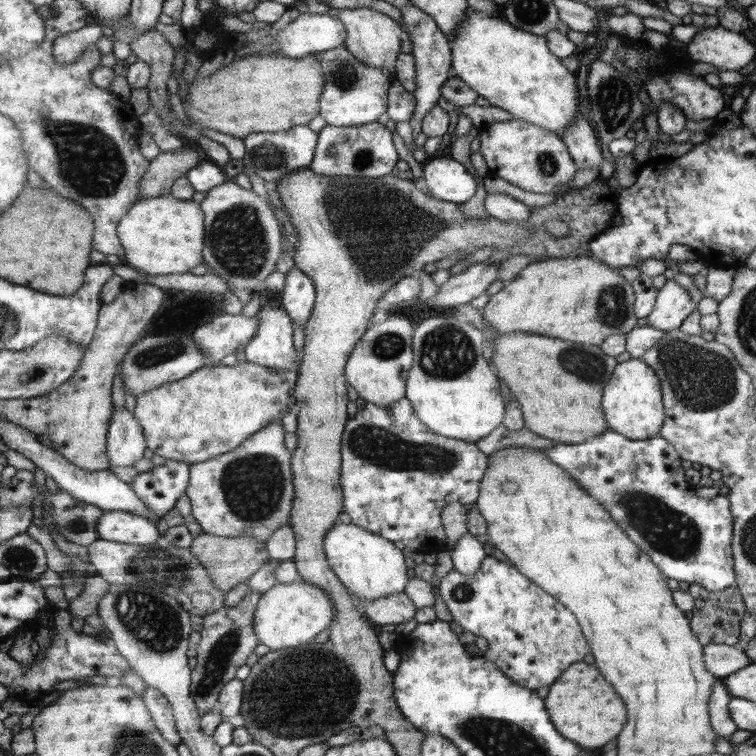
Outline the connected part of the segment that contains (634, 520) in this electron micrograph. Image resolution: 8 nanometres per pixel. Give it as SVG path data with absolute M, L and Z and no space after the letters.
M608 430L606 434L595 436L582 444L574 445L553 442L554 447L538 450L548 458L554 458L554 462L558 463L560 466L564 466L569 474L577 480L576 482L582 486L582 490L586 490L592 498L602 502L602 504L606 506L606 510L613 516L614 520L618 521L622 528L626 530L629 537L633 539L644 552L648 553L648 556L654 561L654 564L656 564L667 577L674 578L678 581L686 581L689 584L700 584L700 586L712 592L729 589L735 586L736 575L734 572L734 556L731 549L734 519L730 510L728 497L718 495L713 500L708 500L708 502L706 502L704 498L698 498L698 496L694 494L694 490L688 488L688 482L686 482L686 478L684 478L684 468L680 466L680 455L677 453L677 449L673 446L673 443L668 439L662 438L659 434L652 438L647 438L646 440L629 439L623 434L618 434L617 431Z

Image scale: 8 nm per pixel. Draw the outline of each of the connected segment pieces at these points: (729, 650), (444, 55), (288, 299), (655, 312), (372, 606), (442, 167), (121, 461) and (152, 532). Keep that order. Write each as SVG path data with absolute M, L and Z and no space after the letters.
M711 642L704 645L705 666L718 678L728 677L752 663L752 659L737 646Z
M406 5L404 9L398 9L402 14L402 23L405 24L408 37L413 44L412 56L415 58L416 88L413 95L416 97L416 108L411 118L414 139L422 132L422 118L431 108L438 105L443 84L453 76L454 68L451 65L451 46L447 36L438 28L434 20L413 5Z
M296 267L290 269L286 273L280 301L293 321L293 328L305 326L315 303L315 286L312 279Z
M668 279L657 290L655 305L646 316L647 324L666 332L678 329L689 314L696 310L697 303L679 283Z
M398 592L377 600L359 600L361 613L370 621L381 624L398 624L408 622L416 614L413 599Z
M435 155L430 157L423 164L424 183L429 188L429 191L438 200L446 202L461 203L470 200L476 194L476 179L466 169L466 166L450 155L448 158L439 158Z
M113 410L109 424L108 455L114 466L133 466L144 458L147 442L138 420L129 410Z
M120 510L103 511L98 532L104 540L140 546L157 544L162 538L150 519Z

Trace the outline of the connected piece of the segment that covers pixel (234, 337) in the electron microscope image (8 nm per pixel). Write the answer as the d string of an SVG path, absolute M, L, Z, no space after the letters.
M221 314L208 324L195 328L191 337L197 346L212 359L212 365L219 365L224 356L236 354L255 335L259 318L244 317L242 314Z

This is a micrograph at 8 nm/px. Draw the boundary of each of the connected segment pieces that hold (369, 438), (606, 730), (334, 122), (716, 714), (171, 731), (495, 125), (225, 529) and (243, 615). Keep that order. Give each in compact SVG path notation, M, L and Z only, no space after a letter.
M406 398L394 403L391 407L376 406L366 402L362 409L358 409L355 416L350 418L346 425L346 470L341 470L341 486L346 486L346 512L352 518L352 524L362 527L364 530L373 531L374 534L381 535L382 538L390 539L392 542L400 542L405 548L416 548L420 551L436 552L445 546L446 537L444 535L444 526L440 519L442 508L450 502L460 502L460 504L474 504L476 498L479 498L480 485L484 480L487 471L487 457L484 452L478 449L476 443L458 440L455 438L446 438L430 431L424 423L418 419L417 412L413 409L413 403Z
M575 662L570 670L562 673L562 678L554 682L550 694L546 696L546 706L550 706L550 718L554 718L554 726L570 738L570 742L578 742L582 748L600 748L612 738L620 734L626 724L626 708L622 698L614 692L612 684L608 684L598 668Z
M345 45L324 53L315 53L322 60L326 85L321 97L321 114L326 124L332 126L362 126L376 122L378 117L388 111L388 92L394 82L384 70L360 62Z
M718 681L709 698L709 721L713 729L726 740L730 740L730 736L739 729L729 713L728 703L732 697L724 682Z
M146 685L141 697L149 707L161 734L168 742L178 745L181 738L175 725L173 708L168 699L157 688L148 685Z
M518 119L488 123L480 129L481 154L487 162L491 175L503 178L522 190L536 194L554 193L558 184L572 182L576 170L570 170L570 154L564 138L540 126Z
M274 421L244 444L229 453L221 454L206 462L189 465L189 488L186 496L190 499L191 514L206 534L222 538L249 536L266 542L279 528L289 522L292 506L292 474L290 474L290 452L284 448L284 428L281 421Z
M249 590L242 600L230 608L223 606L212 614L203 616L202 640L196 645L197 665L193 670L193 698L201 714L217 708L221 690L236 678L236 670L246 664L246 658L254 652L258 644L256 628L253 626L257 605L262 594Z

